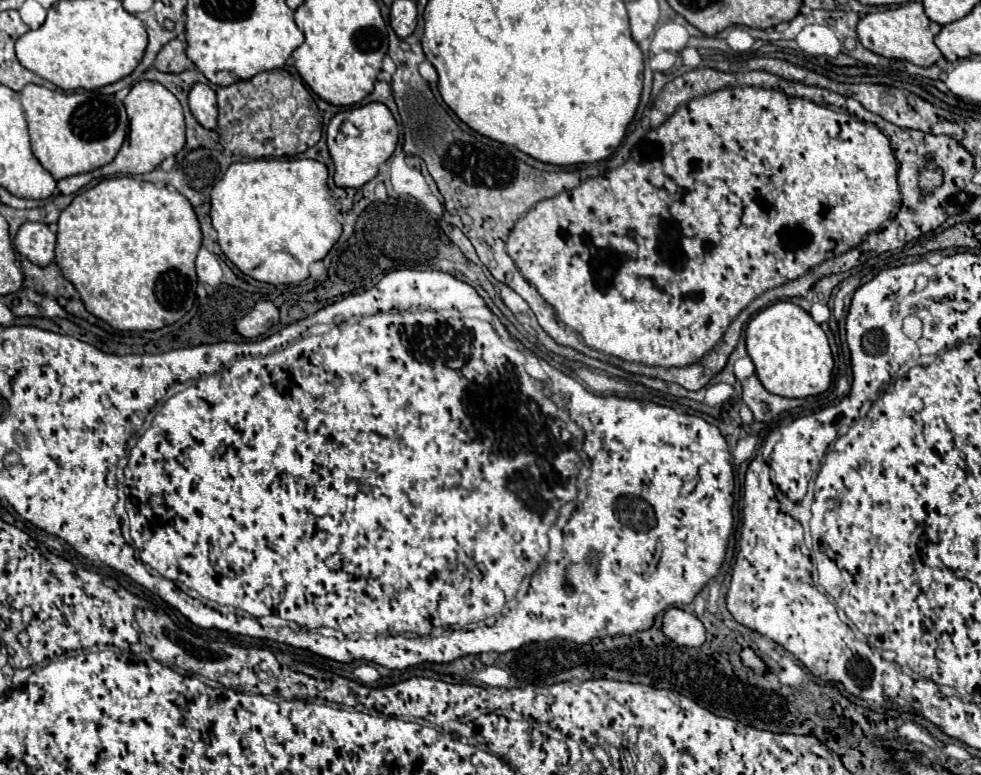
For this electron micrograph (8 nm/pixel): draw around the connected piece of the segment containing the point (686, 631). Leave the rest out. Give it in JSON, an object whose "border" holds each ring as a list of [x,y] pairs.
{"border":[[[676,607],[664,613],[662,631],[674,643],[684,645],[684,647],[700,647],[706,641],[706,629],[702,621],[696,615],[676,609]]]}

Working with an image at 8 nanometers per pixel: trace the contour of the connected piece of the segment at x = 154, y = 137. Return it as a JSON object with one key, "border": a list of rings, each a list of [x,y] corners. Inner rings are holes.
{"border":[[[138,81],[130,89],[128,97],[124,99],[124,107],[126,107],[126,113],[130,117],[130,127],[128,127],[128,137],[126,137],[122,149],[118,151],[118,155],[114,157],[114,161],[96,169],[96,171],[60,179],[58,181],[60,193],[64,193],[64,195],[78,193],[80,189],[84,189],[92,181],[92,177],[102,179],[102,177],[112,177],[112,175],[148,173],[148,171],[156,169],[166,157],[176,155],[184,147],[184,143],[186,143],[186,139],[184,139],[184,115],[182,115],[180,101],[162,83]]]}

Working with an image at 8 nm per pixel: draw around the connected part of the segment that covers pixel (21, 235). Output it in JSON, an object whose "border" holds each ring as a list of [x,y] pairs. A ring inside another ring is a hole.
{"border":[[[24,223],[14,237],[14,247],[28,261],[46,267],[54,261],[56,235],[44,223]]]}

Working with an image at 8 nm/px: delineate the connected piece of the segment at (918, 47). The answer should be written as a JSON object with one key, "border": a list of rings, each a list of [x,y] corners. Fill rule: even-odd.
{"border":[[[906,3],[900,7],[890,7],[890,9],[862,17],[858,21],[858,39],[868,51],[876,55],[910,61],[920,67],[930,67],[942,57],[940,49],[934,45],[934,35],[940,29],[942,27],[938,23],[926,17],[924,7],[920,3]]]}

